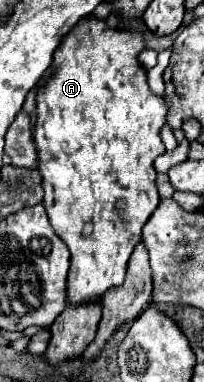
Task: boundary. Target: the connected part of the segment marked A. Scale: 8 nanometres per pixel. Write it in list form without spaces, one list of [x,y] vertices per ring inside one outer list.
[[[89,16],[89,18],[83,18],[75,28],[73,32],[69,32],[61,44],[61,48],[57,48],[55,52],[55,58],[53,58],[53,66],[55,66],[55,74],[51,76],[51,80],[39,88],[37,92],[37,122],[35,122],[35,142],[37,142],[37,150],[39,150],[39,172],[43,176],[43,205],[49,214],[49,220],[53,224],[53,230],[61,236],[61,240],[69,246],[71,250],[71,268],[69,268],[69,276],[67,276],[67,300],[69,300],[69,306],[61,312],[61,316],[51,324],[51,342],[49,342],[49,348],[45,350],[45,360],[51,364],[51,366],[59,366],[61,362],[65,360],[73,360],[73,358],[79,358],[85,348],[93,342],[95,338],[95,330],[97,330],[97,324],[99,324],[99,304],[89,304],[89,302],[101,302],[103,300],[103,294],[109,290],[109,288],[117,288],[125,282],[125,272],[127,272],[127,262],[135,246],[141,242],[141,230],[145,226],[145,222],[151,218],[151,214],[155,212],[155,208],[159,206],[159,194],[157,194],[157,184],[155,184],[155,178],[157,178],[157,172],[153,168],[153,162],[159,154],[165,152],[165,146],[161,142],[161,128],[165,124],[165,116],[167,116],[167,108],[165,108],[165,102],[155,96],[151,90],[149,90],[149,84],[147,84],[147,72],[145,68],[139,64],[137,56],[139,52],[145,48],[145,42],[143,42],[143,34],[139,32],[121,32],[121,30],[113,30],[109,28],[105,22]]]

